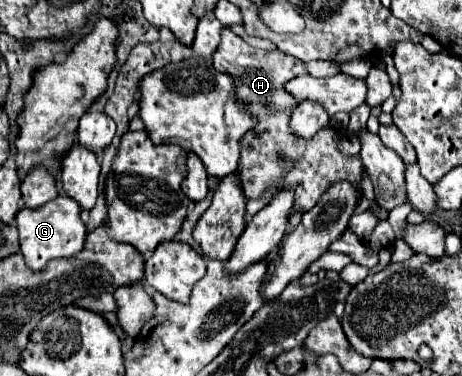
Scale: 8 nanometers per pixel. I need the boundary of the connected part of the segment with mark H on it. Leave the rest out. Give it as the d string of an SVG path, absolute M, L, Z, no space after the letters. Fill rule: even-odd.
M229 29L221 31L221 43L217 51L213 53L213 67L221 73L235 77L235 91L237 99L245 103L245 111L249 111L257 119L257 127L253 131L247 131L241 139L241 183L247 199L261 199L267 189L273 189L273 195L277 195L283 189L289 189L295 193L295 201L291 207L291 213L305 213L319 197L337 181L349 181L359 191L363 183L363 161L359 155L351 157L339 151L341 133L327 125L323 127L313 139L297 139L289 131L289 115L293 113L293 95L285 91L285 83L289 79L295 79L299 75L307 73L305 63L301 63L297 57L285 55L283 51L263 51L247 45L239 35L235 35ZM285 165L293 165L287 173L283 173Z

